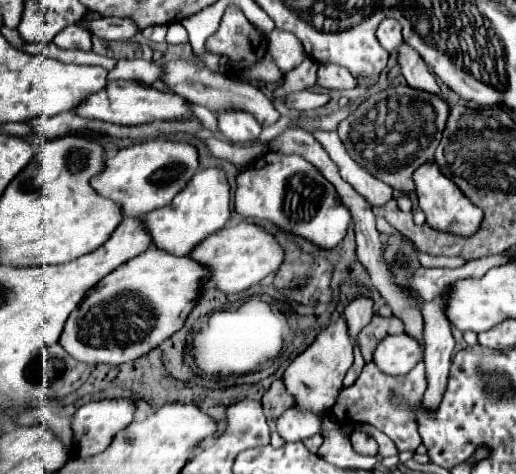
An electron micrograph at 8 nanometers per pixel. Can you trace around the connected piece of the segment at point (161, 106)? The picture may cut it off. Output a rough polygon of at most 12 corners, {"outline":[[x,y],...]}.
{"outline":[[107,81],[73,113],[117,125],[189,115],[181,95]]}

